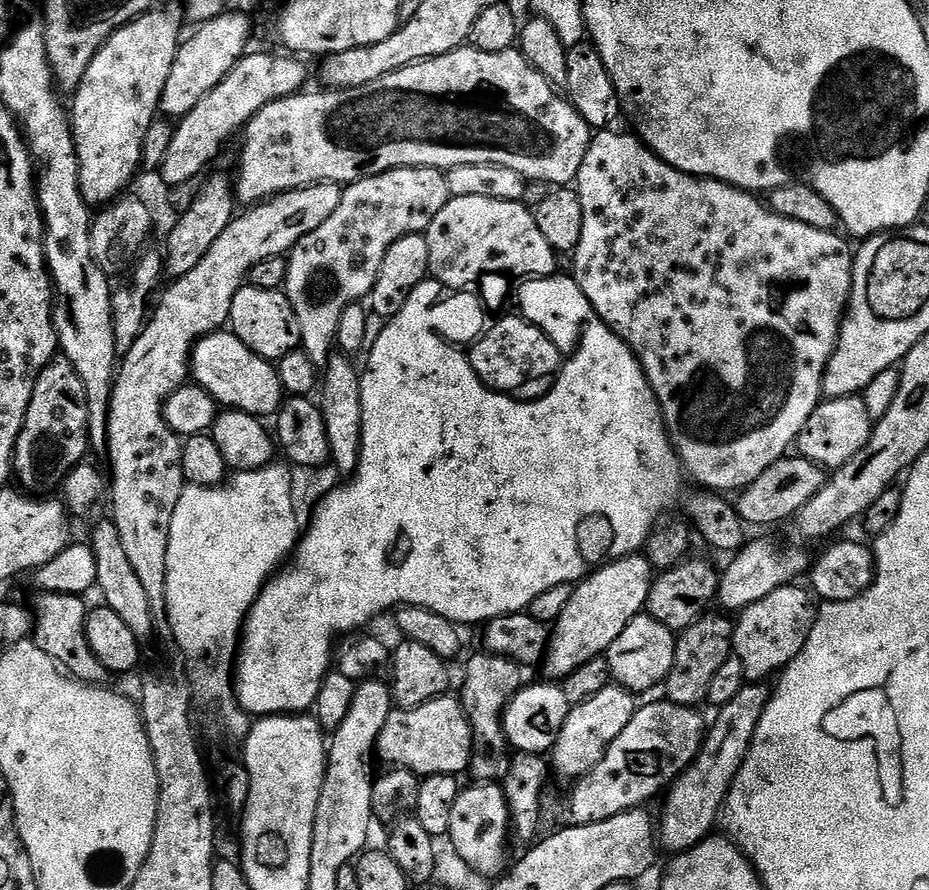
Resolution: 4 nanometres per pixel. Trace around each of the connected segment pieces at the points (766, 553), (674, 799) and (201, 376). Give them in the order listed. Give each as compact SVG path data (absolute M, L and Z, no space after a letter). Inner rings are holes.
M752 540L743 545L740 551L731 557L725 572L719 573L718 604L728 614L739 614L754 602L774 594L778 588L791 585L805 575L810 568L810 556L800 548L780 548L767 544L764 540Z
M760 682L749 683L741 688L739 694L731 702L726 702L726 706L719 708L713 715L716 717L713 718L712 725L710 723L707 725L704 733L704 744L696 755L696 761L680 775L680 779L671 785L670 791L667 793L667 796L669 796L668 801L664 804L664 813L661 814L660 820L658 816L658 823L654 828L654 840L659 851L661 848L664 852L672 852L671 854L689 852L694 845L708 839L710 833L715 829L712 828L715 824L717 827L718 817L721 815L724 801L728 796L728 785L738 774L738 770L750 750L754 730L762 718L762 710L768 705L770 692L769 689L766 690L764 687L765 685Z
M231 331L213 332L193 348L190 376L201 391L211 396L217 405L233 412L257 418L272 418L282 407L282 389L273 365L249 351Z

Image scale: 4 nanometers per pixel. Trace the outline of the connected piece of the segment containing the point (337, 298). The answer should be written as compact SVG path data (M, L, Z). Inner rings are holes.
M397 168L368 176L347 185L338 210L287 253L282 296L299 347L314 365L327 365L334 352L342 314L355 305L355 300L367 297L386 250L407 236L427 233L430 222L434 222L438 210L449 199L448 176L439 170Z

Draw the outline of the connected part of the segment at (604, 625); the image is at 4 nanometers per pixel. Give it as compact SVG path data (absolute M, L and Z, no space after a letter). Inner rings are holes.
M633 554L622 560L614 560L597 568L591 576L572 588L570 602L562 610L550 632L542 669L557 682L563 682L593 660L607 653L609 646L630 626L630 622L645 611L648 592L652 589L654 570L643 555Z

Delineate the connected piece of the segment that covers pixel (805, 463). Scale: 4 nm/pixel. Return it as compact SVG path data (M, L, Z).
M785 458L774 462L774 466L758 474L756 481L735 497L735 515L745 525L753 524L756 528L768 528L771 524L782 523L783 520L791 521L802 510L802 506L806 506L806 502L810 502L810 498L818 494L818 490L824 485L825 473L806 459L795 459Z

